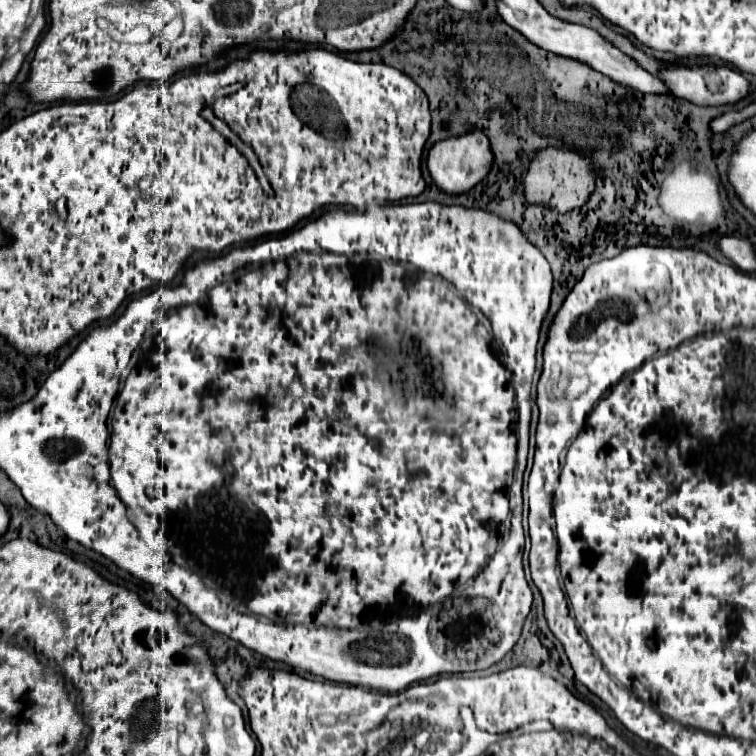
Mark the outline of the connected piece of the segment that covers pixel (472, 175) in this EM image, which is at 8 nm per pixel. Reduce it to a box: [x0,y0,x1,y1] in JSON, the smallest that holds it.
[427,128,493,194]

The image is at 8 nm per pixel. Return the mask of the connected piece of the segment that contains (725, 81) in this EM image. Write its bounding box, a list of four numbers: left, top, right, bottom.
[659,64,751,106]

